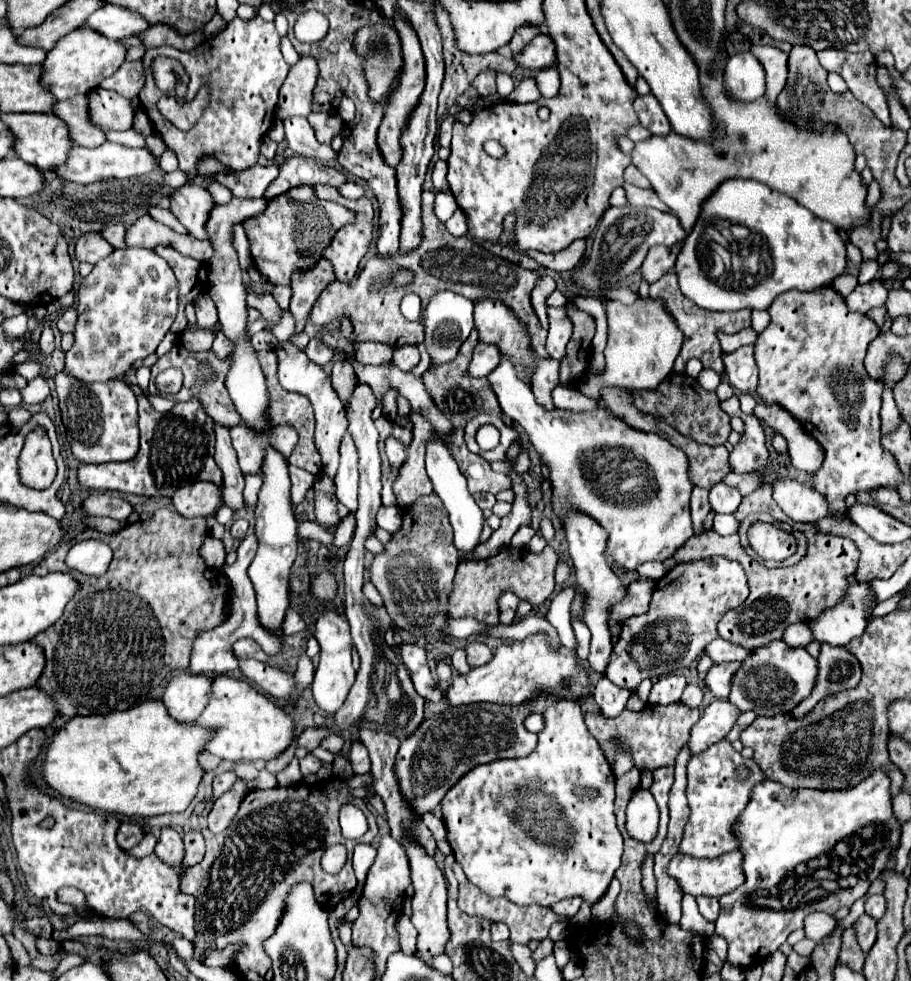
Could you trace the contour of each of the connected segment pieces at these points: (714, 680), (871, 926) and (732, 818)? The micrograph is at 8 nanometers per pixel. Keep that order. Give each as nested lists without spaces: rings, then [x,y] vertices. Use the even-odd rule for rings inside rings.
[[[730,661],[730,663],[720,663],[720,665],[714,665],[704,683],[708,685],[708,689],[718,697],[718,699],[726,699],[728,693],[730,693],[730,687],[732,687],[732,677],[736,675],[736,671],[742,667],[742,661]]]
[[[862,915],[852,927],[854,927],[860,949],[864,953],[868,953],[872,949],[872,945],[876,943],[876,919],[872,919],[868,915]]]
[[[726,739],[708,747],[706,751],[694,755],[688,763],[688,787],[686,797],[690,805],[690,819],[684,829],[684,839],[680,843],[680,853],[692,857],[718,857],[722,853],[734,851],[740,847],[740,839],[734,831],[734,823],[750,801],[750,793],[756,783],[764,781],[764,771],[756,765],[754,759],[744,759]],[[738,765],[748,765],[752,775],[746,783],[734,779],[734,769]]]

